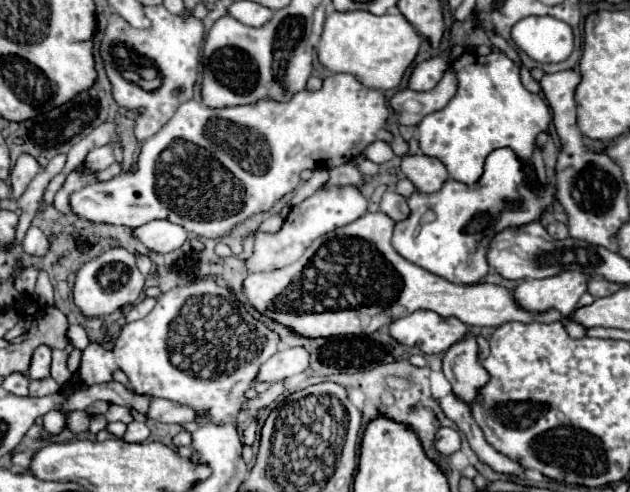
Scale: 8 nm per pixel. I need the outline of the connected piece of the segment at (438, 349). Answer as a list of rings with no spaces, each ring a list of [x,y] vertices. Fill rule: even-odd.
[[[422,309],[388,325],[390,335],[408,347],[418,347],[426,355],[444,353],[450,345],[464,337],[468,327],[456,317],[440,317],[434,311]]]

